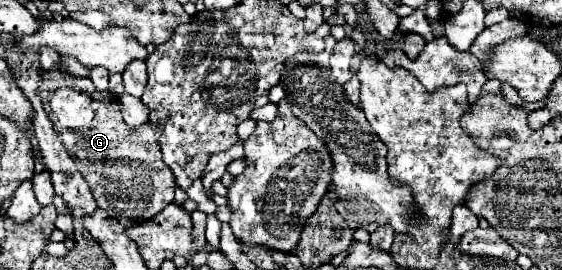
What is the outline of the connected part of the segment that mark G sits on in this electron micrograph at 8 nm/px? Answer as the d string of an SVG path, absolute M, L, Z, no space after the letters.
M60 71L40 73L42 81L38 85L38 95L43 108L54 123L60 141L66 145L68 155L88 181L98 207L110 217L132 219L128 227L156 217L174 199L176 187L172 171L162 161L158 143L160 129L148 123L140 127L128 127L122 119L117 100L108 91L98 91L87 77L68 77Z

